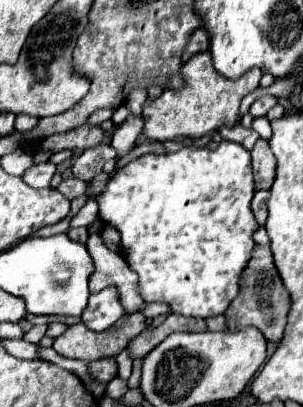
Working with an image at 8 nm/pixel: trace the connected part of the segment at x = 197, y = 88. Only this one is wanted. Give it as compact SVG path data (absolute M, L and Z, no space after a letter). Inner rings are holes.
M204 51L192 57L188 63L184 63L180 67L180 75L184 77L184 89L176 91L172 87L166 87L160 97L146 99L144 103L142 117L146 123L142 133L151 141L168 141L176 137L198 139L224 125L238 123L240 101L260 85L262 71L250 69L240 79L226 79L224 75L216 73L210 53Z

